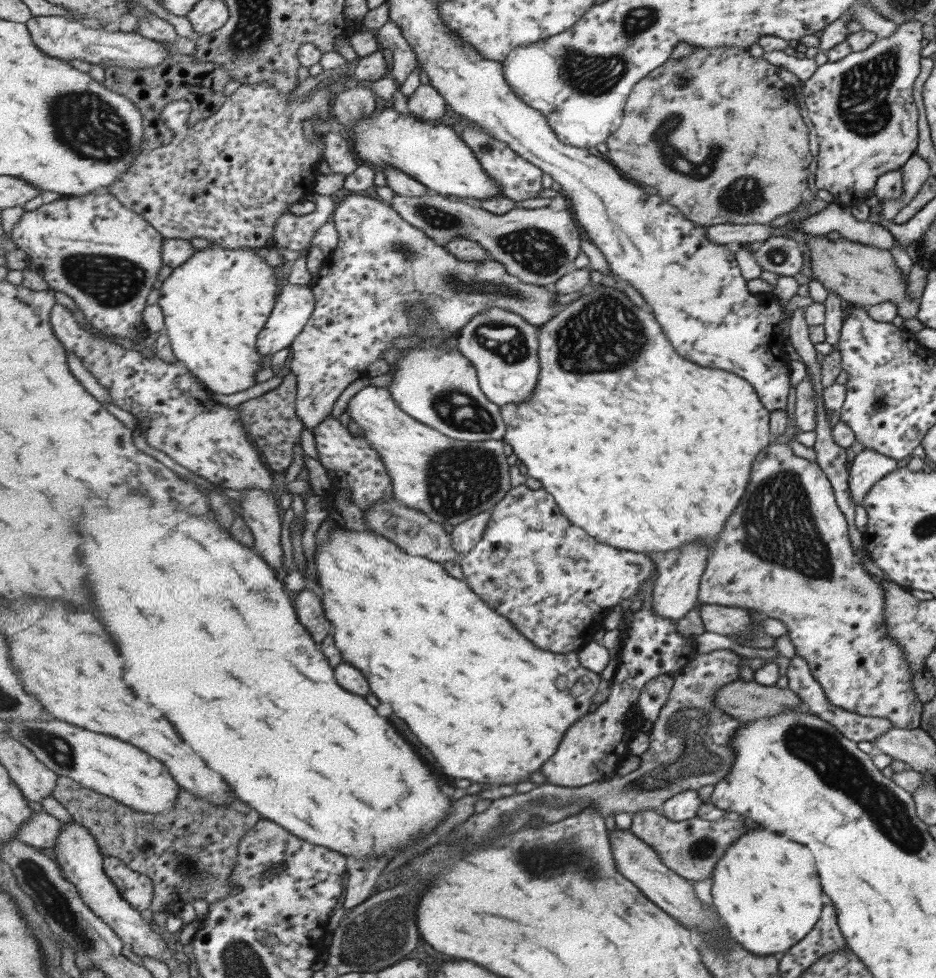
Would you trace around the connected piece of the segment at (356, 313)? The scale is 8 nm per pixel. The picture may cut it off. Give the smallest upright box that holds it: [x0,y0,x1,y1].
[290,193,562,432]

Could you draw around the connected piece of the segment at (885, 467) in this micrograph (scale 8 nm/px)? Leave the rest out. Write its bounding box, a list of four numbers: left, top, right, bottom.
[847,448,896,504]

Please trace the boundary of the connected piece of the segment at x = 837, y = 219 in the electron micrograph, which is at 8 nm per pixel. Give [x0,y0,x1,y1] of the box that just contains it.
[793,202,899,251]

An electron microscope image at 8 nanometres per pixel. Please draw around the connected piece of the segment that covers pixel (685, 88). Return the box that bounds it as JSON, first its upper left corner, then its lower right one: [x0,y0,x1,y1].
[606,46,812,225]

